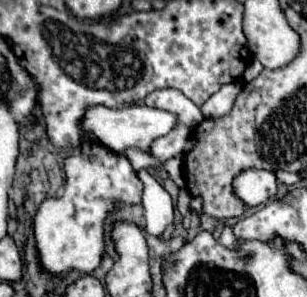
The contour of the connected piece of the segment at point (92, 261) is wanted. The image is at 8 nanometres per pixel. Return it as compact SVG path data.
M83 141L81 153L65 157L65 175L63 195L47 197L33 219L37 249L43 267L51 273L65 273L69 269L91 273L105 255L103 225L107 215L119 205L141 203L143 183L125 155L115 153L97 141Z

